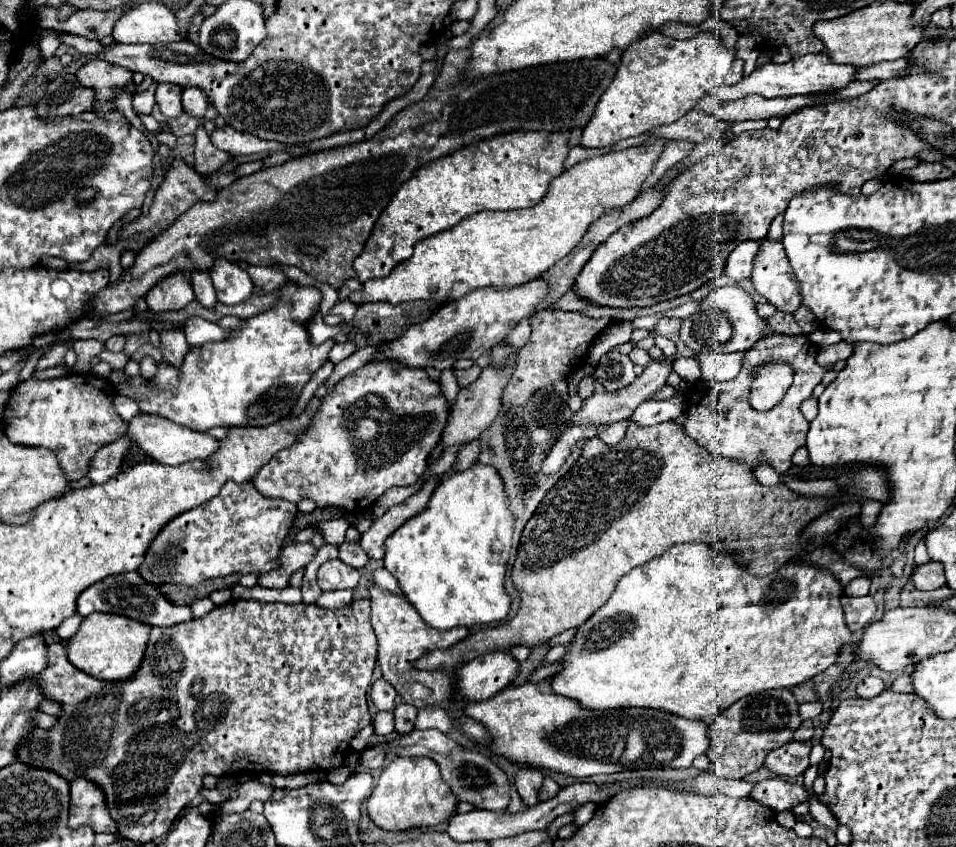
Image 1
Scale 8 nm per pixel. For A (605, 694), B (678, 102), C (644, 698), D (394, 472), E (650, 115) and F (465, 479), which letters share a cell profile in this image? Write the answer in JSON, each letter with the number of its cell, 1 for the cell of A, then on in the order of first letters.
{"A":1,"B":2,"C":1,"D":3,"E":2,"F":4}

